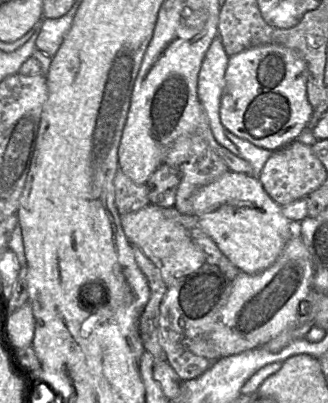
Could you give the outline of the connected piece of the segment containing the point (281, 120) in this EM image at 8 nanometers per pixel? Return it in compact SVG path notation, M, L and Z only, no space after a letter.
M264 44L229 57L220 122L231 134L274 152L297 139L307 127L312 112L306 92L306 63L296 50Z

